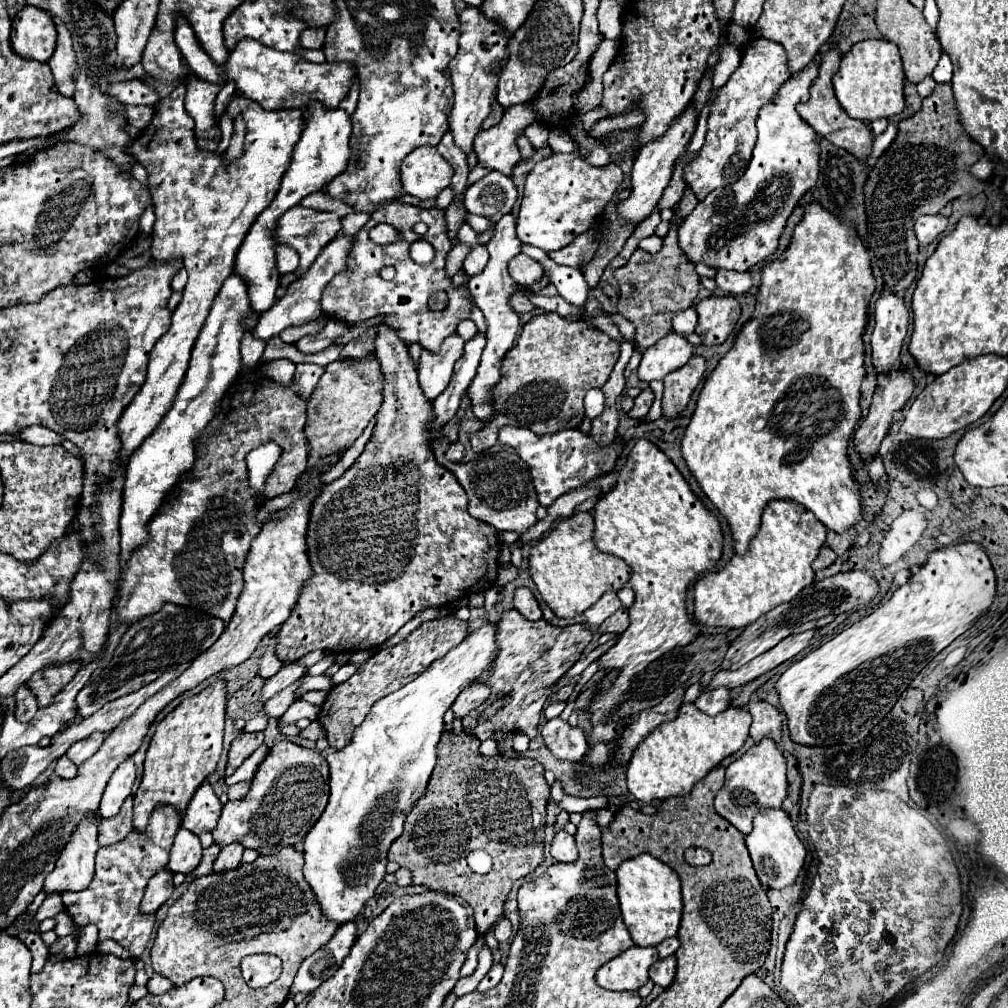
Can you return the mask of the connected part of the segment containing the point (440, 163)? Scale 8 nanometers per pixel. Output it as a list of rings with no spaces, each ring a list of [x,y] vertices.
[[[435,146],[415,148],[401,164],[403,190],[419,200],[435,198],[451,184],[453,166],[437,152]]]

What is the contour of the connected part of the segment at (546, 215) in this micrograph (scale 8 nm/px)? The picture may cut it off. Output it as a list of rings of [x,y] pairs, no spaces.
[[[551,154],[535,164],[525,182],[521,212],[517,218],[517,236],[523,244],[537,246],[545,252],[561,250],[573,244],[575,236],[587,232],[605,212],[621,182],[625,180],[619,166],[591,166],[577,154]]]

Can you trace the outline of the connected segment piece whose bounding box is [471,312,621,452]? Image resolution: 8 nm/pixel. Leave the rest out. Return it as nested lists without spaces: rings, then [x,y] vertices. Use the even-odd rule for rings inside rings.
[[[545,312],[539,316],[533,316],[525,326],[523,334],[519,334],[517,344],[511,348],[509,356],[503,360],[503,378],[501,382],[493,388],[495,394],[495,408],[497,416],[485,424],[481,432],[471,434],[471,446],[475,452],[483,452],[491,448],[497,442],[497,432],[503,426],[521,426],[533,430],[537,436],[547,436],[555,434],[565,428],[579,428],[579,424],[585,418],[585,408],[583,408],[583,398],[591,388],[601,388],[607,380],[609,374],[619,358],[619,342],[611,340],[607,334],[601,330],[587,326],[587,322],[581,320],[567,320],[561,318],[555,312]]]

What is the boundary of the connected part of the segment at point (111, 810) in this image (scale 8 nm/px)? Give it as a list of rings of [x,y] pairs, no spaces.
[[[125,760],[125,764],[119,764],[119,768],[113,772],[113,776],[107,782],[107,788],[103,792],[101,806],[99,806],[101,818],[117,816],[125,798],[131,796],[131,792],[133,792],[135,778],[137,778],[137,766],[133,760]]]

